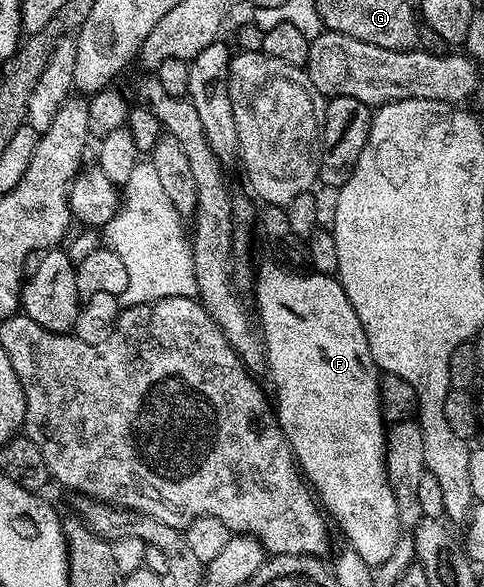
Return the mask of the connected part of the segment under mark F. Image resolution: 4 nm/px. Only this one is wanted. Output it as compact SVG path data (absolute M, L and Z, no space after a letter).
M267 261L260 269L253 273L255 281L255 305L259 308L257 325L261 330L261 340L267 349L267 373L275 384L275 397L273 393L273 408L277 414L279 426L283 429L285 439L289 443L295 463L301 470L302 476L310 485L316 498L321 502L322 508L329 514L330 520L339 524L341 532L347 536L346 544L369 566L385 563L389 555L393 555L393 547L397 547L397 539L401 536L399 516L397 515L397 499L393 499L393 487L389 487L387 478L387 429L383 420L383 409L379 406L379 379L381 370L375 364L373 351L369 351L369 339L365 339L365 327L361 327L361 319L357 319L357 311L353 311L353 303L349 303L349 295L341 287L338 276L326 273L306 271L307 273L294 273L283 265L274 265Z

